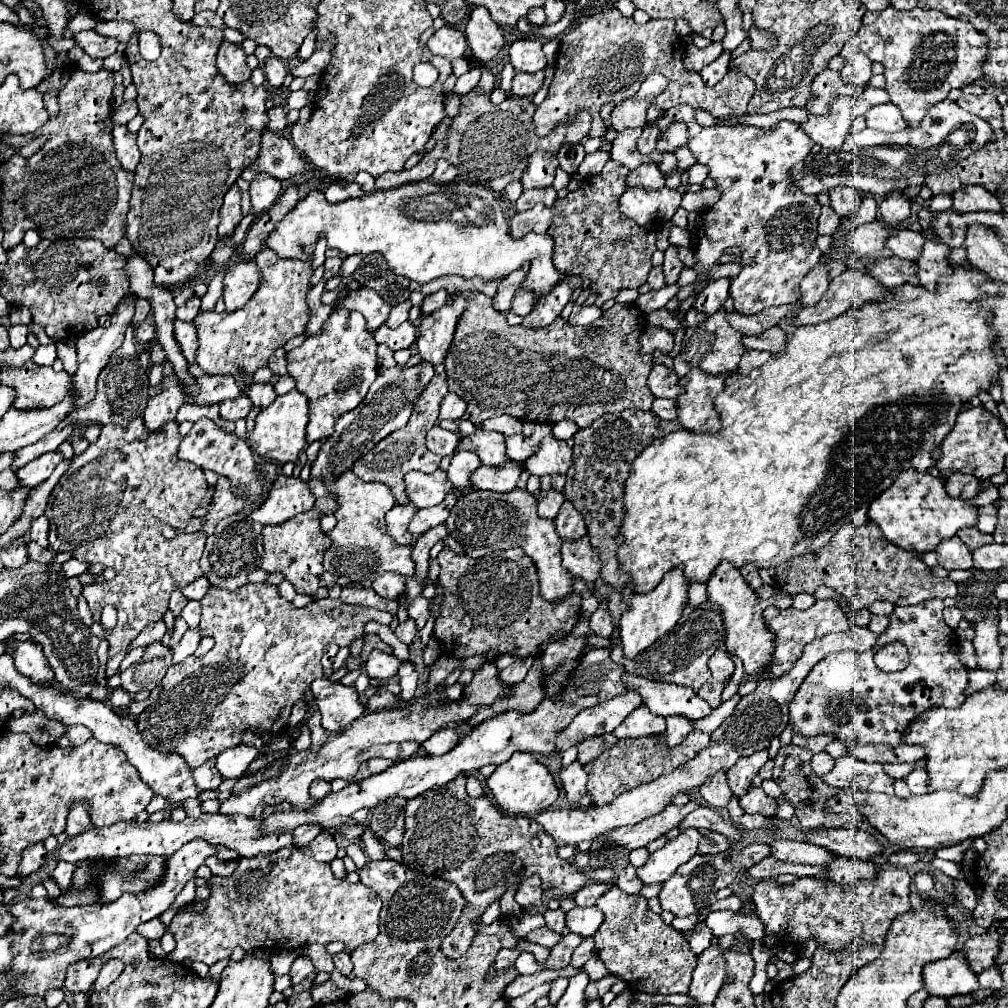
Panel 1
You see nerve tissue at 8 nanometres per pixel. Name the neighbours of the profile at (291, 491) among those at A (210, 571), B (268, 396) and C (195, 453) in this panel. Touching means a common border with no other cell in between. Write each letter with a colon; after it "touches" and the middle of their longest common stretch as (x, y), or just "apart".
A: touches (254, 519)
B: apart
C: touches (263, 500)

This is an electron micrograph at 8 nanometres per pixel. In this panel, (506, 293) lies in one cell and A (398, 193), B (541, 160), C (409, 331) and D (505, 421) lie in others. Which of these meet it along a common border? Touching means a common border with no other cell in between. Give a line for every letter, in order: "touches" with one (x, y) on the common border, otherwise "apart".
A: touches (517, 270)
B: apart
C: apart
D: apart

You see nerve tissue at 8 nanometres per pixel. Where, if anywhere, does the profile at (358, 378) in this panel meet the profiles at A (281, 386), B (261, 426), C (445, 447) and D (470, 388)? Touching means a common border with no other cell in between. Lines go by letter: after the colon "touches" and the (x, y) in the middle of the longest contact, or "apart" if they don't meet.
A: touches (294, 380)
B: touches (307, 413)
C: apart
D: apart

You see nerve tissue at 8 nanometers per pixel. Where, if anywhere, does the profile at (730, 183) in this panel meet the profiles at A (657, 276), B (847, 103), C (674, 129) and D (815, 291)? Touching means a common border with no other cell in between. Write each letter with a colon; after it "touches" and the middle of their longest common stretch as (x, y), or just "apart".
A: apart
B: touches (806, 134)
C: touches (687, 129)
D: touches (802, 279)

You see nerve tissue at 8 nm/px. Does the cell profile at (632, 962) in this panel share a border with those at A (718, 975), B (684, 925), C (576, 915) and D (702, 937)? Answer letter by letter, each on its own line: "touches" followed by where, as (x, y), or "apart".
A: touches (691, 974)
B: touches (676, 929)
C: touches (603, 918)
D: touches (692, 949)

